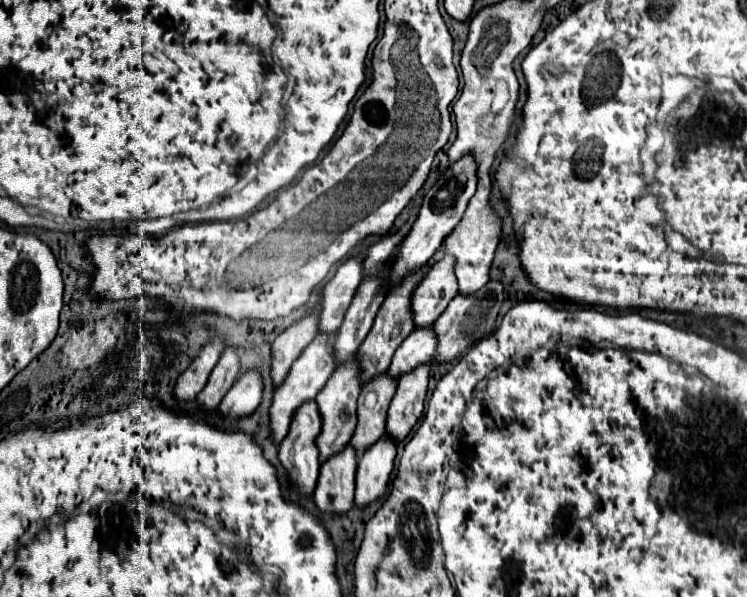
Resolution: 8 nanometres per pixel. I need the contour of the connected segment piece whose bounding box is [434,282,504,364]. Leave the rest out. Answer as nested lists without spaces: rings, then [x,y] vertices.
[[[488,282],[480,292],[476,292],[476,296],[458,294],[434,324],[434,334],[438,338],[434,360],[440,364],[452,362],[458,356],[462,356],[468,348],[472,348],[476,342],[486,338],[494,330],[494,322],[502,302],[504,302],[504,288],[500,282]]]

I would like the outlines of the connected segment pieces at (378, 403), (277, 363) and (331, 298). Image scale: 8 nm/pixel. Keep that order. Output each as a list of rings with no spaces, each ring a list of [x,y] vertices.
[[[388,374],[362,386],[358,398],[358,424],[350,440],[350,446],[358,454],[362,454],[376,440],[380,440],[380,436],[384,436],[384,420],[394,394],[396,382],[388,380]]]
[[[316,308],[312,316],[298,320],[274,340],[272,362],[270,362],[270,376],[272,376],[274,388],[278,388],[284,382],[284,378],[292,368],[292,362],[304,352],[304,348],[314,338],[316,338]]]
[[[356,256],[356,260],[346,260],[338,266],[336,276],[322,290],[322,304],[318,316],[318,332],[332,336],[342,324],[344,312],[352,302],[356,288],[360,286],[360,264],[364,256]]]

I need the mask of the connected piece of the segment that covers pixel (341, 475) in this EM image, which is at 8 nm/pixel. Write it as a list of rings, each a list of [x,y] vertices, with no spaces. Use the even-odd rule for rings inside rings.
[[[348,446],[336,460],[322,464],[314,490],[314,504],[320,512],[346,514],[354,506],[354,472],[356,452]]]

